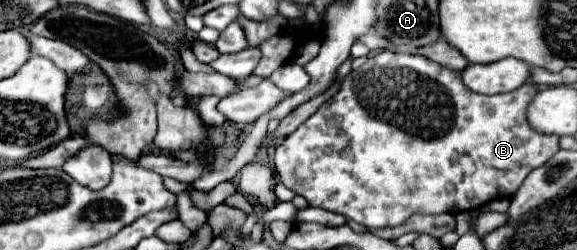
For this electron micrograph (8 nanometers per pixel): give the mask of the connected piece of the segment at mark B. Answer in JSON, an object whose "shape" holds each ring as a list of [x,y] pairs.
{"shape":[[[380,51],[378,55],[370,57],[368,63],[364,63],[358,71],[352,71],[350,75],[346,75],[346,79],[342,81],[340,91],[328,99],[324,105],[320,105],[320,109],[308,117],[292,135],[288,135],[278,147],[276,147],[276,171],[280,181],[292,189],[294,193],[302,195],[304,199],[308,199],[308,203],[312,207],[322,207],[326,211],[332,213],[340,213],[346,215],[348,219],[354,219],[356,223],[362,223],[370,229],[378,229],[378,227],[396,227],[402,225],[404,221],[408,221],[412,215],[416,213],[456,213],[456,211],[472,211],[472,209],[480,209],[482,205],[490,203],[492,199],[502,199],[502,197],[512,197],[516,193],[516,189],[522,185],[524,177],[544,165],[558,149],[558,135],[546,135],[540,133],[536,129],[530,127],[528,119],[526,119],[526,109],[530,105],[530,101],[534,99],[534,95],[538,93],[538,87],[534,83],[522,85],[520,89],[512,91],[512,93],[500,93],[500,95],[480,95],[470,91],[464,83],[462,83],[462,75],[446,69],[442,65],[436,65],[434,61],[428,61],[422,55],[410,55],[410,53],[400,53],[400,51]]]}

